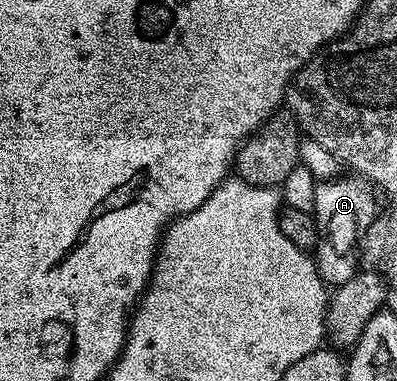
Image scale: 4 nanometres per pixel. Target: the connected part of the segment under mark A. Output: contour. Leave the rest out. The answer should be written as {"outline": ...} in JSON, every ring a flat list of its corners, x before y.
{"outline":[[338,177,318,182,315,189,315,209,311,212,317,220,317,249,315,262,321,280,326,285,338,287,359,270,359,248,365,230,379,214,374,188,360,177]]}

